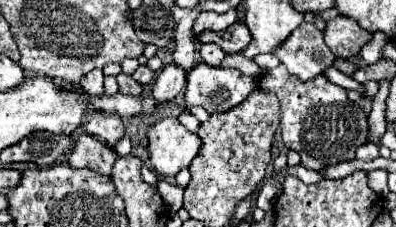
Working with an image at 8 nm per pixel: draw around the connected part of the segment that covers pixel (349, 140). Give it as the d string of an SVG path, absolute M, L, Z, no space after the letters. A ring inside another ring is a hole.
M278 65L276 69L262 73L258 83L264 91L278 97L282 107L280 133L284 145L300 153L304 167L320 171L342 161L352 161L356 149L368 141L368 113L346 97L346 89L330 83L326 77L302 83L298 77L292 77L284 65Z

